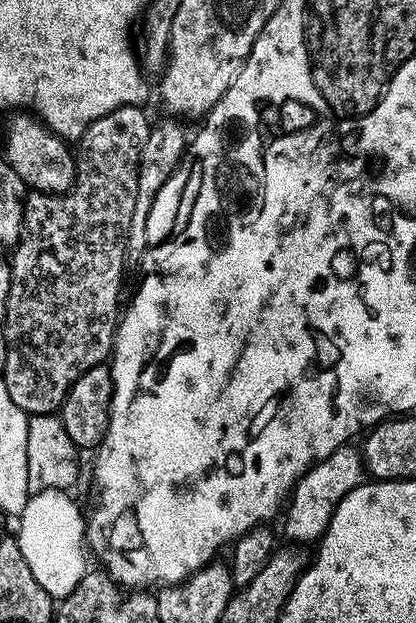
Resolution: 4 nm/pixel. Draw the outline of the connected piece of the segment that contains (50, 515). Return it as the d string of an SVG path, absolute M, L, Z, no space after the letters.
M46 488L42 492L31 494L26 509L18 517L20 525L18 532L16 532L22 557L25 558L30 573L34 574L34 579L38 581L38 585L42 586L42 589L45 589L46 593L56 601L69 596L88 572L88 565L85 563L86 557L88 558L86 519L83 510L81 507L79 509L70 495L69 492L58 488Z

